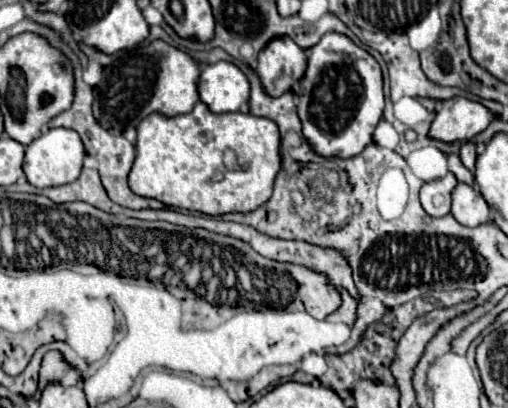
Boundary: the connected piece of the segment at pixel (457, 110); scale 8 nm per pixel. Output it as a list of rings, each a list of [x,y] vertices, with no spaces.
[[[450,98],[436,112],[428,136],[446,144],[470,142],[492,122],[492,112],[468,98]]]

